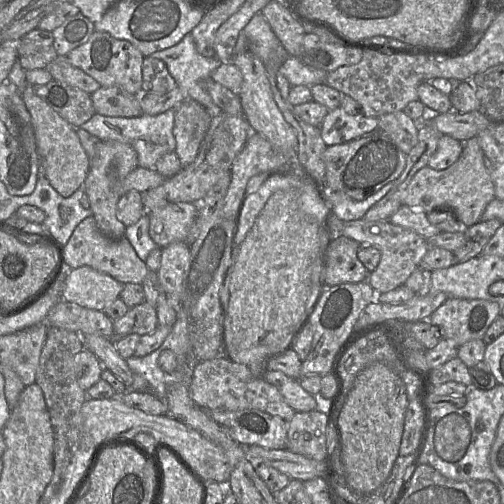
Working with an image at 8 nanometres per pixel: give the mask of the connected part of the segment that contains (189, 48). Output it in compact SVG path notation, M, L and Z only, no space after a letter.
M188 33L175 46L151 55L168 66L172 77L188 98L203 105L212 115L222 110L202 87L202 81L211 78L212 72L222 63L217 57L205 57L196 50L192 33Z

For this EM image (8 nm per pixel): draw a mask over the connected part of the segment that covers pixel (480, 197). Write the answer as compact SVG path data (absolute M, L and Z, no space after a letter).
M476 136L464 142L459 159L447 169L439 171L429 166L421 168L403 191L402 205L423 210L427 214L437 207L449 208L463 223L463 228L468 228L480 221L484 210L493 199L494 183L484 163L483 152Z

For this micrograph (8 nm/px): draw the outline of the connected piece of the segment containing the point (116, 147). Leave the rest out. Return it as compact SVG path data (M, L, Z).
M101 141L90 161L89 173L84 182L85 192L89 197L96 225L108 238L117 240L125 236L126 226L117 217L117 204L121 198L125 178L137 167L138 157L135 149L129 144L118 141Z

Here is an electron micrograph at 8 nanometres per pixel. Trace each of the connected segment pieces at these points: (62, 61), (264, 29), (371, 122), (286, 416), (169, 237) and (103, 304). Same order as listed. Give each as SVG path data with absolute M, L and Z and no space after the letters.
M58 55L46 67L52 78L93 94L101 85L80 68L73 66L66 56Z
M262 11L257 12L252 17L250 22L244 27L237 38L235 45L235 55L243 54L247 51L252 52L255 56L257 56L264 65L265 63L268 63L268 61L279 59L279 57L285 57L281 63L282 65L289 56L288 52L283 47L280 40L265 19Z
M338 107L328 112L320 125L320 132L326 146L332 146L361 138L378 127L378 118L351 115Z
M222 354L211 360L196 362L190 381L191 399L206 411L258 409L289 422L296 413L278 389L262 377L255 377L243 364L238 364Z
M169 202L159 210L147 212L149 235L160 248L177 241L186 242L198 213L199 206L196 203Z
M90 266L69 269L62 299L81 307L103 311L119 298L123 283Z

